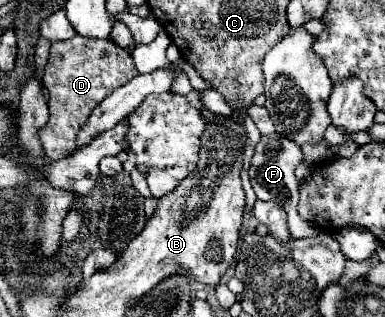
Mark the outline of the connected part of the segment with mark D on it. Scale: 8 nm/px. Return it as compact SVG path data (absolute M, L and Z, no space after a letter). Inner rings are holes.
M76 35L68 41L54 41L44 69L44 87L50 93L50 119L38 131L44 157L50 161L68 157L76 149L76 135L88 121L94 107L134 75L138 75L138 71L134 69L130 53L118 47L112 39L88 39Z

